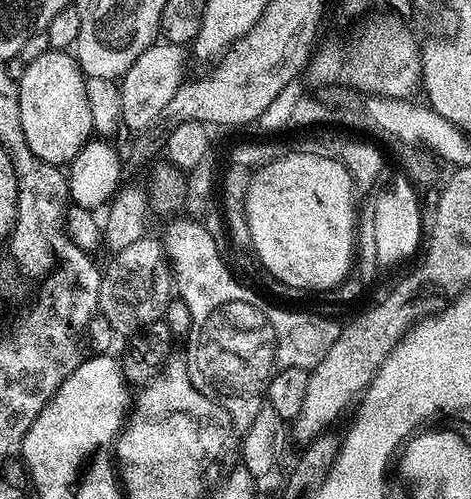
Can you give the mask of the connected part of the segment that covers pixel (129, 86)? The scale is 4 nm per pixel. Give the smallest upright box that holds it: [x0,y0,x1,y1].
[118,40,186,132]

